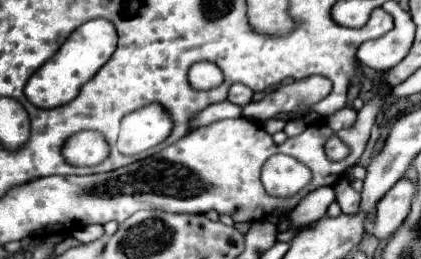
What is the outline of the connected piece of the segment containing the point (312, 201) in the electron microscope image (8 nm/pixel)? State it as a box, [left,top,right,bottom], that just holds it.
[277,188,335,242]

